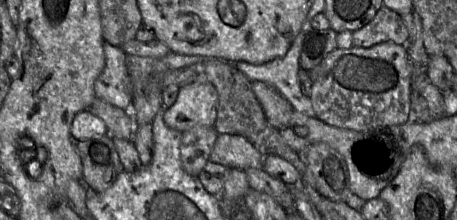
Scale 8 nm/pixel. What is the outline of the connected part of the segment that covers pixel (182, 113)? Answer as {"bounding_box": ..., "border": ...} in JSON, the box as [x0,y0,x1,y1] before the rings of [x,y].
{"bounding_box":[165,82,218,132],"border":[[[195,82],[179,87],[175,103],[165,108],[165,124],[180,132],[195,126],[213,126],[218,94],[210,83]]]}

